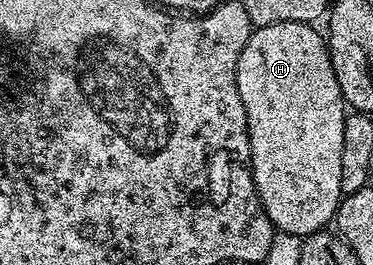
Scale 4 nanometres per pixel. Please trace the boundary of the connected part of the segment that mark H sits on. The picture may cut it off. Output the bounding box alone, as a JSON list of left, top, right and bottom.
[236,22,348,239]

